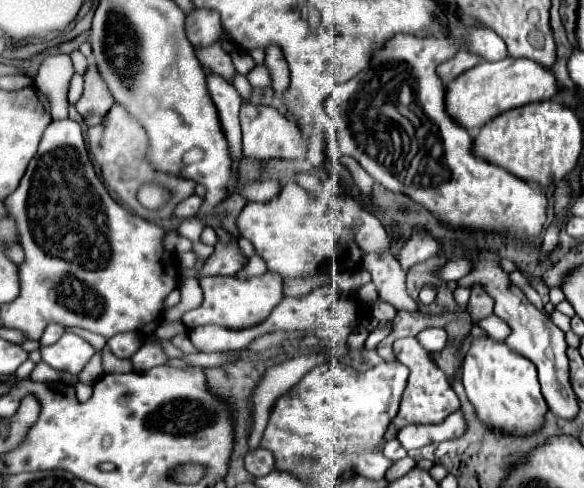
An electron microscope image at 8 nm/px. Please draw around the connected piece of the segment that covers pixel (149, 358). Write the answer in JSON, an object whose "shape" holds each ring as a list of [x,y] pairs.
{"shape":[[[143,343],[143,347],[131,357],[131,363],[133,363],[133,369],[135,371],[147,371],[147,369],[153,369],[157,365],[165,365],[167,363],[167,357],[165,353],[161,351],[161,347],[157,343]]]}

